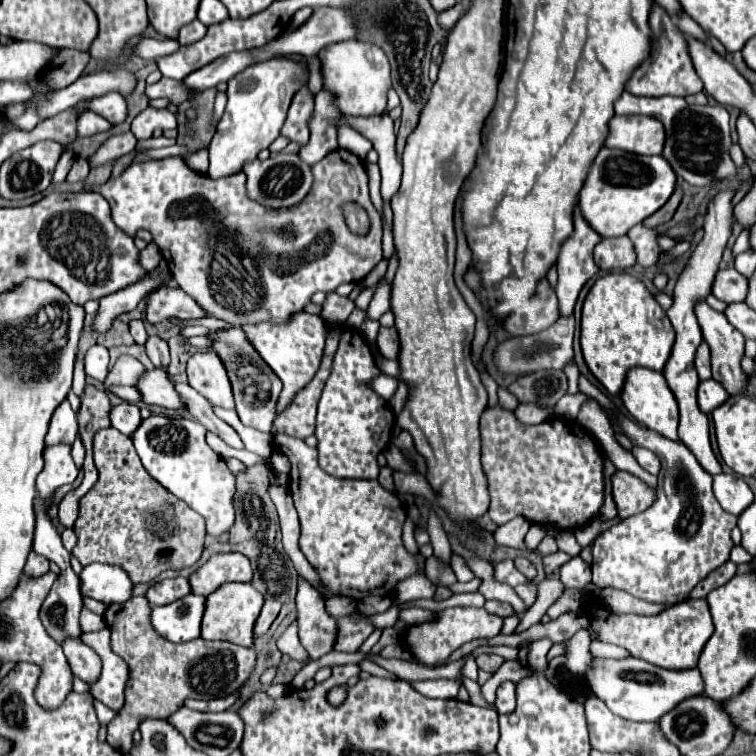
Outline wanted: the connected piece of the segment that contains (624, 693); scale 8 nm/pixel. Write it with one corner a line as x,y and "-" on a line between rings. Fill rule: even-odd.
597,658
597,666
589,672
589,684
593,692
609,706
609,710
613,710
613,714
635,722
659,722
663,714
671,712
683,700
703,694
703,682
697,668
665,670
639,658

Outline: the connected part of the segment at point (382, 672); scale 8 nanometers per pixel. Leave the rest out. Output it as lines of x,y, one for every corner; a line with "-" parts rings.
369,658
364,659
359,664
359,667
360,667
361,671
368,672
372,676
391,678
393,680
398,679
394,674
391,674
384,668
380,667
375,662
371,661

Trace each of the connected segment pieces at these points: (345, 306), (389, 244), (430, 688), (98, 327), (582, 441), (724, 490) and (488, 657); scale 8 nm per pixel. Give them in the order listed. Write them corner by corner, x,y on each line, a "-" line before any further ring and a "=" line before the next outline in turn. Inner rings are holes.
335,292
327,294
327,300
323,304
323,312
321,316
327,320
327,322
335,322
335,324
343,324
347,320
347,316
353,312
355,308
355,302
351,298
343,298
=
385,202
385,226
383,226
382,250
383,258
390,260
394,252
394,243
392,235
393,212
389,202
=
433,680
433,682
413,682
411,686
427,698
457,698
461,680
=
147,274
141,282
129,286
129,290
121,290
117,294
101,298
91,330
97,334
107,334
107,330
111,330
113,326
113,320
125,312
131,312
145,298
145,294
149,294
149,290
155,290
155,286
161,286
161,280
=
501,406
487,408
481,416
481,462
489,482
491,506
489,516
499,526
515,516
525,516
533,524
547,524
557,530
575,530
587,524
603,504
603,458
591,438
575,420
553,418
537,426
521,424
513,412
=
735,474
713,476
713,494
721,508
735,516
739,516
753,504
751,488
745,484
745,480
735,478
=
483,654
483,656
477,658
477,666
479,666
481,670
485,670
485,672
491,672
491,674
497,672
503,662
505,662
505,660
503,660
501,656
495,656
495,654

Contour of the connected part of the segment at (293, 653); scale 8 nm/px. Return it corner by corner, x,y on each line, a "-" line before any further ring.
293,620
291,626
283,632
283,636
277,640
277,646
283,654
287,654
295,660
305,660
307,658
305,648
299,644
299,638
297,638
297,620

